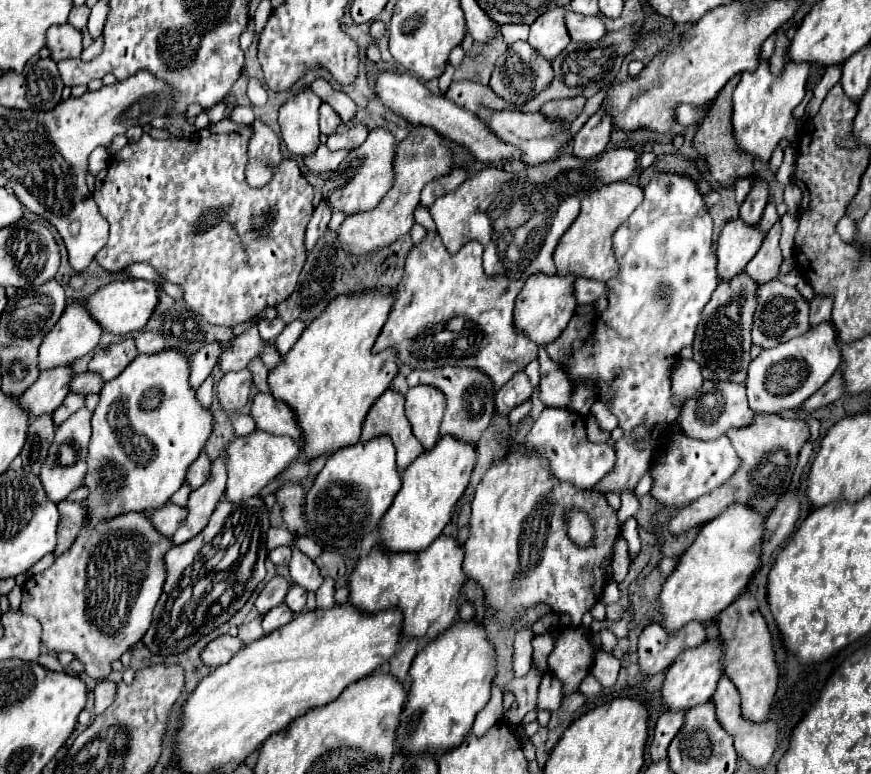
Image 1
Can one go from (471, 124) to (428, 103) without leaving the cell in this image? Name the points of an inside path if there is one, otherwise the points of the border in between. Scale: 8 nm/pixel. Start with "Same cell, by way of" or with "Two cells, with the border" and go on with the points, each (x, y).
Same cell, by way of (450, 112)

